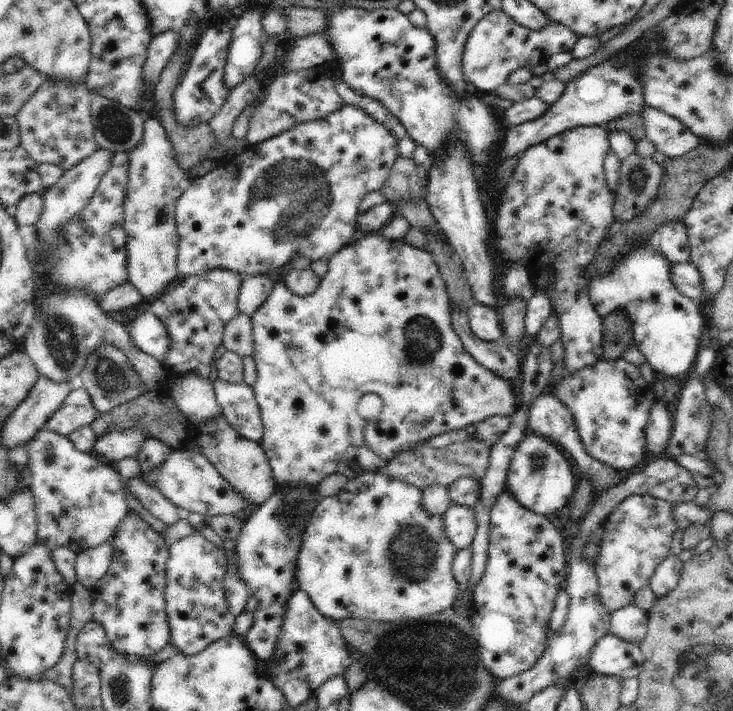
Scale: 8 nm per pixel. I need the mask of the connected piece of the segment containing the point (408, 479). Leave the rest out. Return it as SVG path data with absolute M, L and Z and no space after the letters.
M472 438L439 449L431 448L426 444L400 452L378 471L393 479L416 485L421 491L430 485L442 485L448 488L455 480L462 477L473 478L480 482L489 467L490 453L491 447L485 442Z

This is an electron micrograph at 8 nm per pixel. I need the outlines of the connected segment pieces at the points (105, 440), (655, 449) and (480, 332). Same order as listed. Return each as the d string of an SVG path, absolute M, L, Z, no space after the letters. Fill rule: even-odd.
M132 429L109 432L97 437L92 454L103 461L115 464L123 458L136 457L146 437L148 434L142 435L139 431Z
M655 402L645 428L647 455L660 456L664 452L673 431L670 416L666 403Z
M474 302L466 313L473 334L480 340L493 344L503 336L501 317L494 307Z

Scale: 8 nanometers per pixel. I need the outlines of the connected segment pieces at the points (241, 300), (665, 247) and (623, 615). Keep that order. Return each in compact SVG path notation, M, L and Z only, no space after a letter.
M267 275L244 276L237 298L239 312L251 318L257 308L270 296L273 285Z
M668 223L657 232L659 252L671 264L689 262L690 247L686 227L683 223Z
M633 602L611 614L608 633L626 642L640 644L647 633L647 622L648 612Z

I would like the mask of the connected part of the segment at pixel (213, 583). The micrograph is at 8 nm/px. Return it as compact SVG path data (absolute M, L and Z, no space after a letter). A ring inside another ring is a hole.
M200 532L170 542L169 557L165 568L167 578L165 609L171 630L170 642L176 646L180 653L185 655L198 654L217 640L234 634L235 616L230 612L223 585L228 567L225 551L224 548L217 548Z

